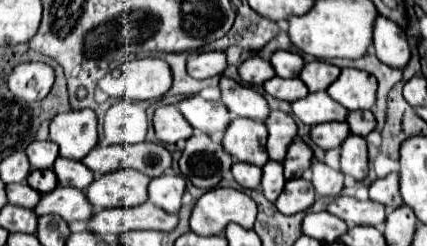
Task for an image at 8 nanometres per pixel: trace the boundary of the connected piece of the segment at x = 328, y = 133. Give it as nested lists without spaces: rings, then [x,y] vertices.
[[[321,123],[317,127],[311,129],[311,137],[313,141],[323,147],[325,151],[327,149],[335,149],[343,143],[343,139],[347,139],[347,135],[351,135],[351,129],[347,127],[347,123]]]

